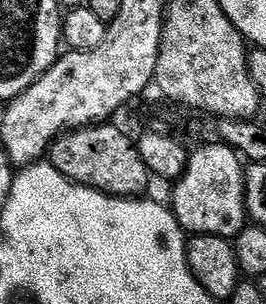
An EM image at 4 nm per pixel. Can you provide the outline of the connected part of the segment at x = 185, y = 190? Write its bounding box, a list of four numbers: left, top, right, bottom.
[169,145,249,240]

